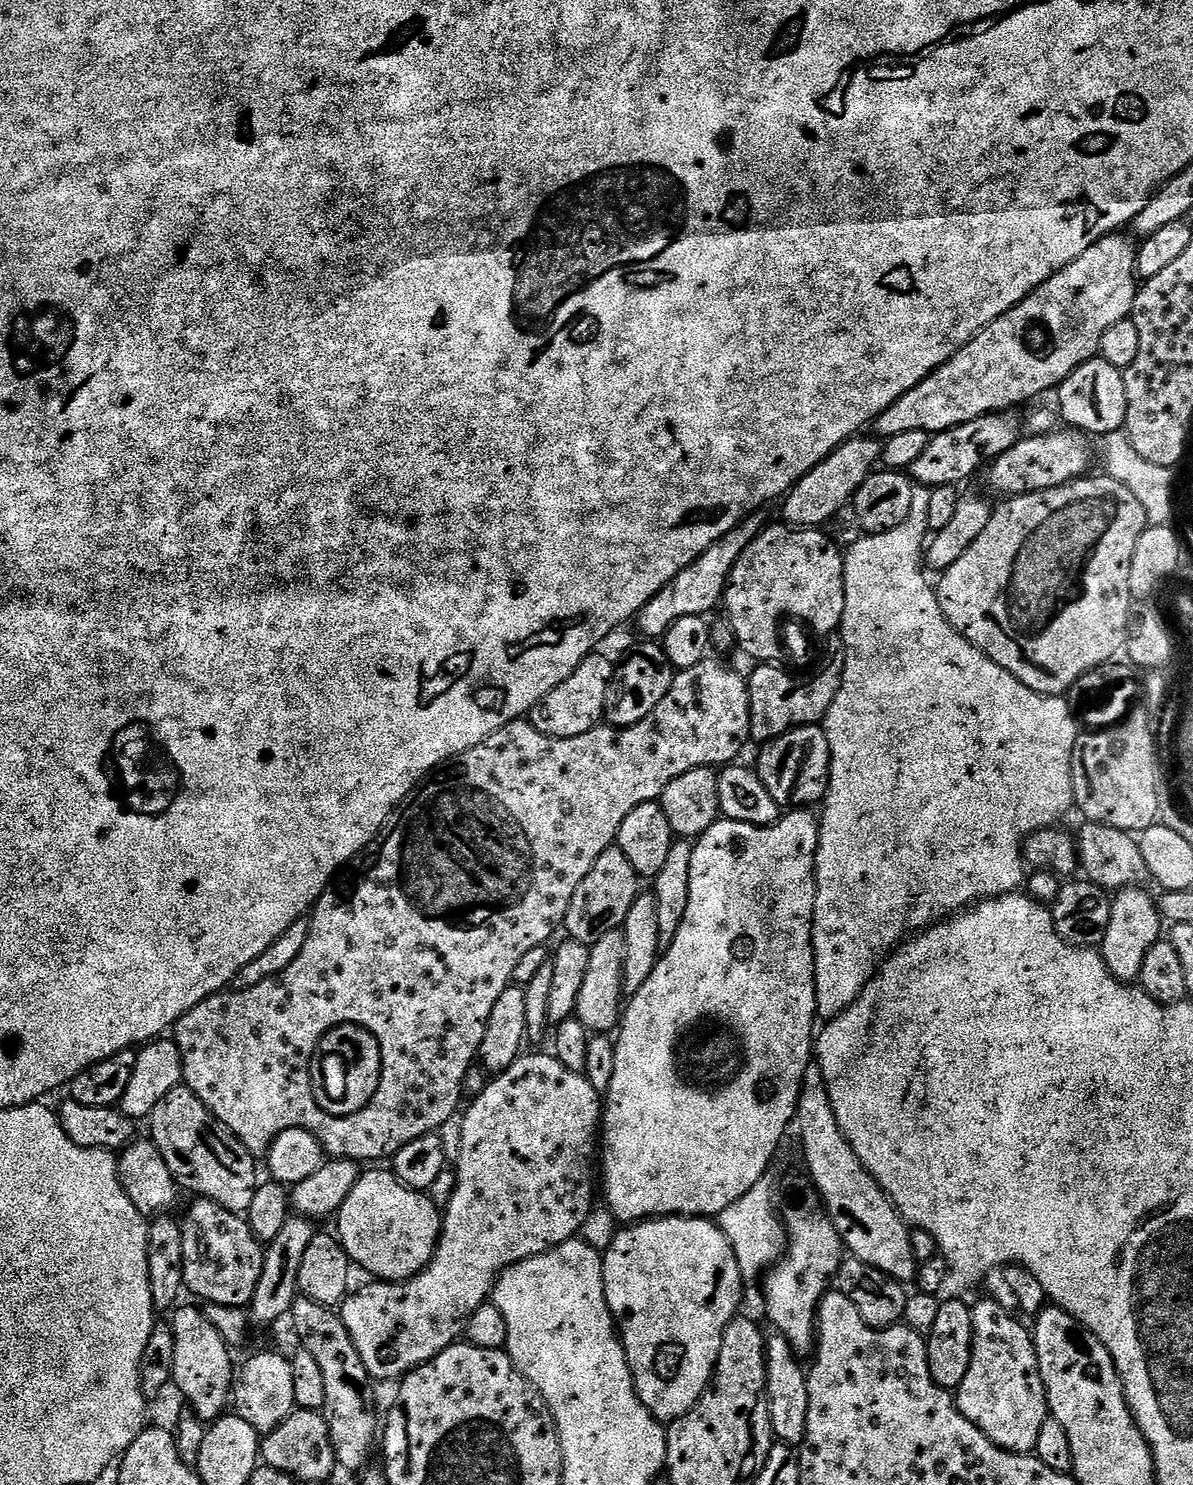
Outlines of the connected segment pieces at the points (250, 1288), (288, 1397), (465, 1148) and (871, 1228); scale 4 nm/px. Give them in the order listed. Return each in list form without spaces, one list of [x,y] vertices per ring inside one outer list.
[[[196,1198],[191,1201],[188,1213],[182,1216],[180,1225],[182,1232],[182,1252],[185,1255],[184,1283],[187,1291],[201,1296],[208,1304],[221,1304],[244,1308],[251,1305],[252,1295],[258,1286],[258,1278],[262,1278],[265,1245],[256,1239],[252,1227],[243,1215],[226,1210],[212,1200]]]
[[[256,1352],[244,1364],[244,1369],[239,1369],[238,1375],[234,1380],[234,1387],[230,1397],[231,1407],[234,1414],[238,1418],[242,1418],[242,1422],[250,1422],[250,1426],[254,1426],[254,1430],[261,1434],[273,1432],[282,1422],[286,1422],[286,1418],[291,1412],[297,1411],[294,1402],[294,1370],[292,1369],[291,1359],[280,1352]]]
[[[521,1054],[506,1071],[499,1073],[495,1078],[489,1079],[481,1092],[475,1093],[472,1105],[465,1107],[462,1112],[462,1150],[460,1156],[454,1161],[456,1174],[456,1189],[450,1202],[443,1209],[442,1223],[440,1225],[440,1241],[436,1244],[436,1252],[432,1261],[423,1268],[417,1276],[399,1282],[368,1282],[365,1288],[353,1291],[344,1297],[338,1311],[362,1362],[366,1366],[369,1377],[373,1381],[396,1380],[408,1375],[413,1368],[430,1362],[442,1350],[451,1344],[457,1343],[465,1335],[468,1320],[484,1304],[489,1303],[492,1289],[496,1280],[512,1264],[522,1262],[534,1254],[542,1254],[562,1242],[580,1236],[580,1227],[592,1213],[592,1171],[598,1168],[598,1137],[602,1132],[602,1093],[590,1086],[588,1077],[583,1072],[567,1069],[555,1055],[528,1056]]]
[[[813,1062],[806,1070],[794,1124],[797,1129],[800,1127],[800,1148],[804,1151],[804,1162],[808,1166],[807,1175],[810,1177],[810,1183],[816,1189],[824,1211],[832,1219],[832,1225],[838,1230],[840,1241],[843,1242],[845,1249],[855,1259],[882,1270],[895,1280],[915,1281],[918,1265],[914,1258],[914,1246],[909,1225],[904,1223],[903,1216],[892,1204],[892,1199],[882,1190],[880,1183],[868,1173],[862,1158],[858,1158],[858,1154],[854,1154],[854,1146],[850,1146],[846,1134],[842,1134],[842,1126],[838,1126],[838,1118],[834,1114],[834,1106],[830,1102],[830,1094],[826,1090],[826,1082],[819,1063]]]

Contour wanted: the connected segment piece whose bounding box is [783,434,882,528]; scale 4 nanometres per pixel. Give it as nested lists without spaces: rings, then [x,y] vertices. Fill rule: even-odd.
[[[860,434],[847,440],[826,457],[814,470],[810,470],[787,493],[783,519],[789,525],[801,528],[816,528],[827,525],[838,510],[849,507],[855,501],[856,492],[868,481],[882,460],[882,444],[879,439]]]

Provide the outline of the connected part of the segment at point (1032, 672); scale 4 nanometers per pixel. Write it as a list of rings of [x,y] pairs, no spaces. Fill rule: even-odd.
[[[1089,474],[1079,480],[1072,480],[1057,488],[1047,488],[1041,492],[1031,492],[1025,496],[1013,496],[1003,501],[1001,508],[997,507],[992,513],[990,522],[986,522],[986,530],[974,538],[974,546],[954,562],[939,577],[935,585],[936,597],[942,606],[942,614],[978,650],[982,650],[1003,670],[1029,687],[1030,690],[1039,692],[1042,696],[1059,697],[1067,688],[1071,689],[1090,670],[1094,670],[1100,664],[1107,664],[1113,659],[1116,651],[1125,647],[1128,630],[1128,615],[1134,603],[1134,597],[1130,590],[1130,566],[1134,562],[1134,550],[1138,550],[1138,538],[1149,528],[1148,515],[1142,510],[1142,502],[1134,498],[1134,494],[1122,482],[1115,480],[1113,476],[1101,474]]]

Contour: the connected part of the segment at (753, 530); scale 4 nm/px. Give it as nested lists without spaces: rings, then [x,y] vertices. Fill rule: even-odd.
[[[763,511],[753,512],[738,527],[730,530],[730,534],[722,534],[722,538],[718,538],[714,546],[710,546],[698,559],[690,562],[690,566],[686,566],[686,570],[682,570],[678,578],[674,578],[661,592],[654,594],[654,598],[646,602],[646,606],[634,620],[634,624],[640,627],[640,632],[644,635],[641,637],[663,638],[666,630],[670,630],[670,626],[674,626],[678,618],[708,616],[715,608],[719,609],[734,566],[738,566],[738,558],[742,558],[746,546],[750,546],[750,542],[754,542],[754,538],[766,527],[764,515]]]

